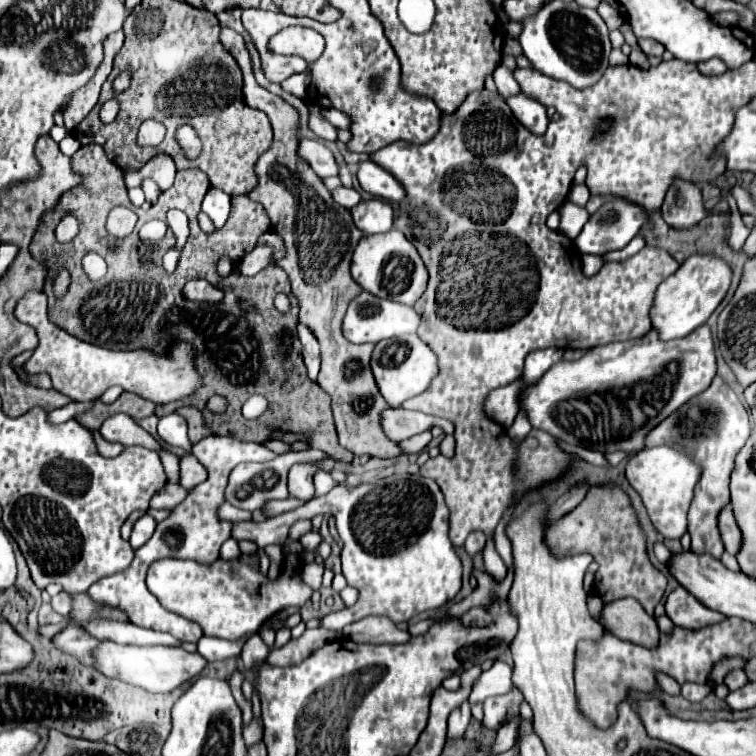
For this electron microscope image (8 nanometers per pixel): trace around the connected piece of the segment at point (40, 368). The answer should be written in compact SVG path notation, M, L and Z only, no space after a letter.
M27 291L23 299L19 299L15 305L15 317L21 323L35 327L39 337L39 345L35 347L35 353L29 357L29 361L23 363L23 371L27 375L47 373L51 377L53 389L71 397L73 401L95 401L111 385L121 385L123 391L163 405L191 395L201 385L201 377L193 363L195 351L187 343L175 343L165 355L155 355L143 349L111 351L89 345L47 319L47 297L41 291Z

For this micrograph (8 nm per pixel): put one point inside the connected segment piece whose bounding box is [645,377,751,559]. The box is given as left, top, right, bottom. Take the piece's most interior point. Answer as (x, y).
(712, 442)

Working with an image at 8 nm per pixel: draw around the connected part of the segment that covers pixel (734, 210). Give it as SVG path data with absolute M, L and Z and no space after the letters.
M721 190L721 192L725 200L727 200L731 211L731 237L729 237L729 245L731 245L733 251L739 251L743 247L747 235L749 235L749 229L741 221L741 213L739 213L735 199L729 195L728 190Z

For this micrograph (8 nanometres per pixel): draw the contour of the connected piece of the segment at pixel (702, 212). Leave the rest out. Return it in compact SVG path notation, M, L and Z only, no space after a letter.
M675 179L667 189L665 201L661 205L661 215L665 223L675 229L689 229L705 219L709 211L705 209L701 189L695 183Z

